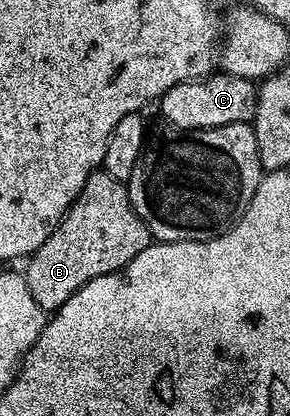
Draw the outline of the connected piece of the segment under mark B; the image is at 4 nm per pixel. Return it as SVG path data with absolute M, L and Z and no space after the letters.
M97 168L51 236L27 259L30 294L45 312L55 312L78 288L98 276L122 269L148 245L148 225L134 212L127 185Z

